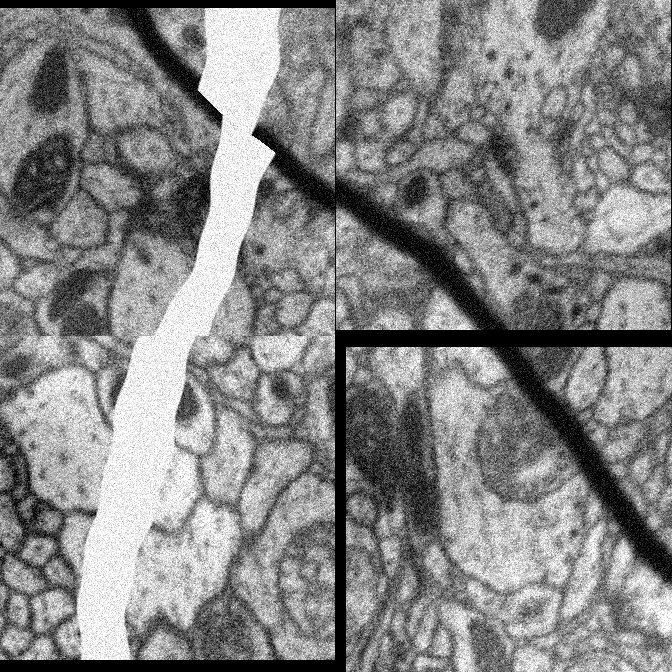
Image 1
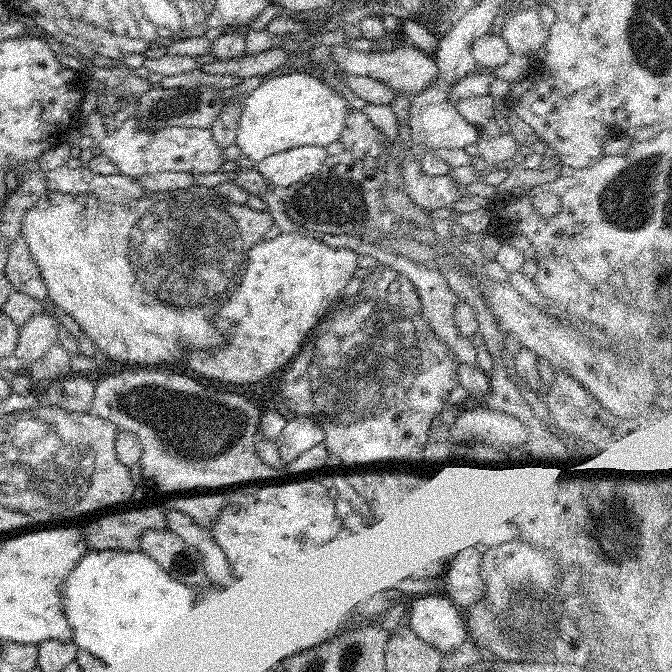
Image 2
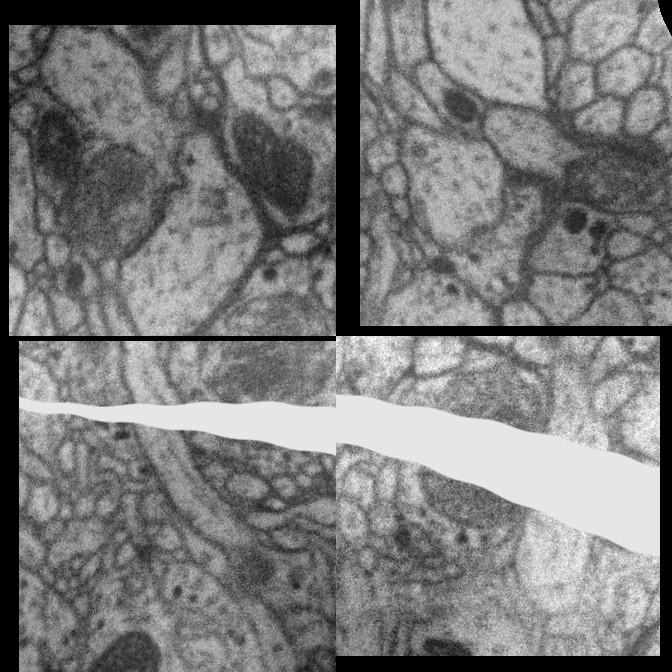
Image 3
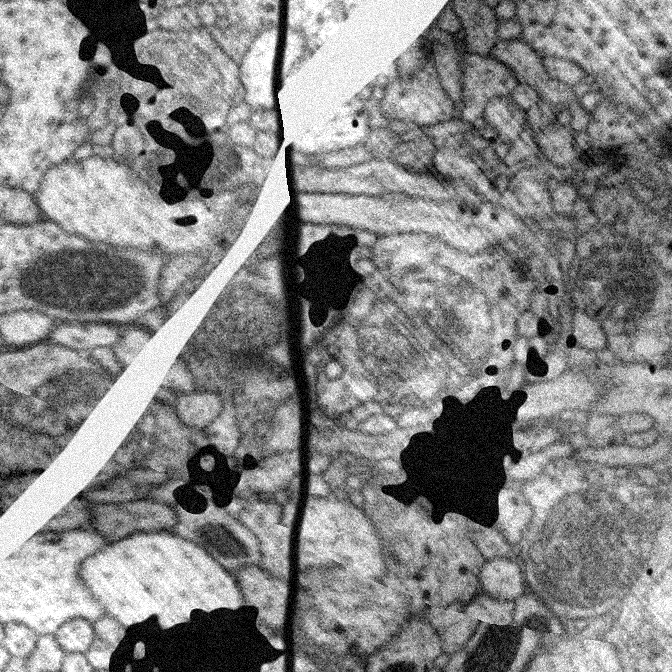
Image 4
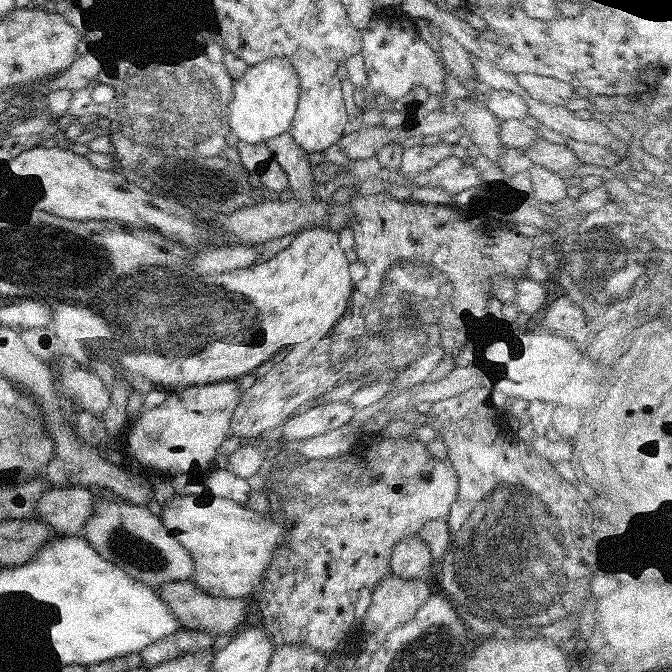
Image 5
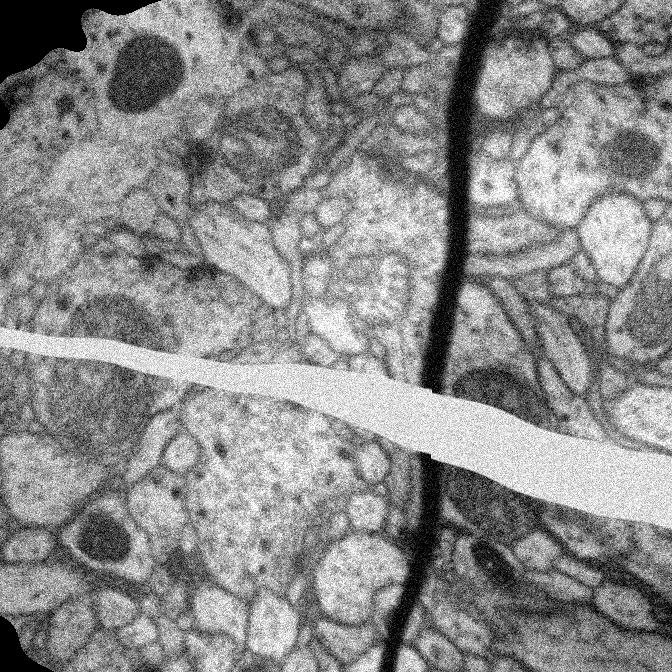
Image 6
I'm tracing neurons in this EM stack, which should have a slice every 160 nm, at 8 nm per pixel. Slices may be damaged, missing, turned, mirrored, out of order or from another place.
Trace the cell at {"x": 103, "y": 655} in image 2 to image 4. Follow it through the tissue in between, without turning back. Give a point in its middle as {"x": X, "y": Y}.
{"x": 152, "y": 583}

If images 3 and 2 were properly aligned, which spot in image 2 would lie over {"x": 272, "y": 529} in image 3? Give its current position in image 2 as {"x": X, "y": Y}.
{"x": 514, "y": 356}

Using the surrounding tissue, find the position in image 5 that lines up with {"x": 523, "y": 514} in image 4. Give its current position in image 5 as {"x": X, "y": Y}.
{"x": 459, "y": 495}

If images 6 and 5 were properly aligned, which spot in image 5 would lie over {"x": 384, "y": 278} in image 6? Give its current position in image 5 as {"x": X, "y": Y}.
{"x": 410, "y": 302}

